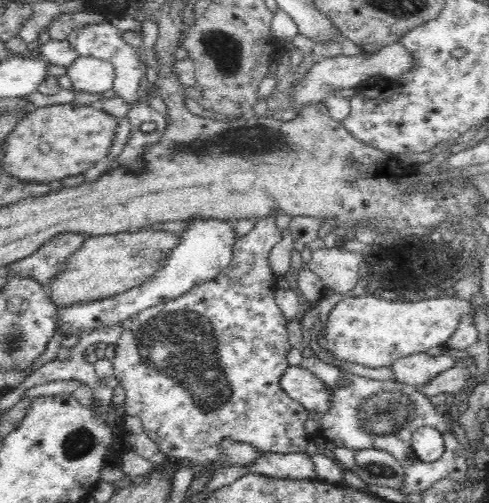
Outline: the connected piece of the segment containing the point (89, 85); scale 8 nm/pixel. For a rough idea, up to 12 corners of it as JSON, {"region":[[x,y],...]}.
{"region":[[79,56],[66,67],[73,87],[112,95],[115,66]]}

